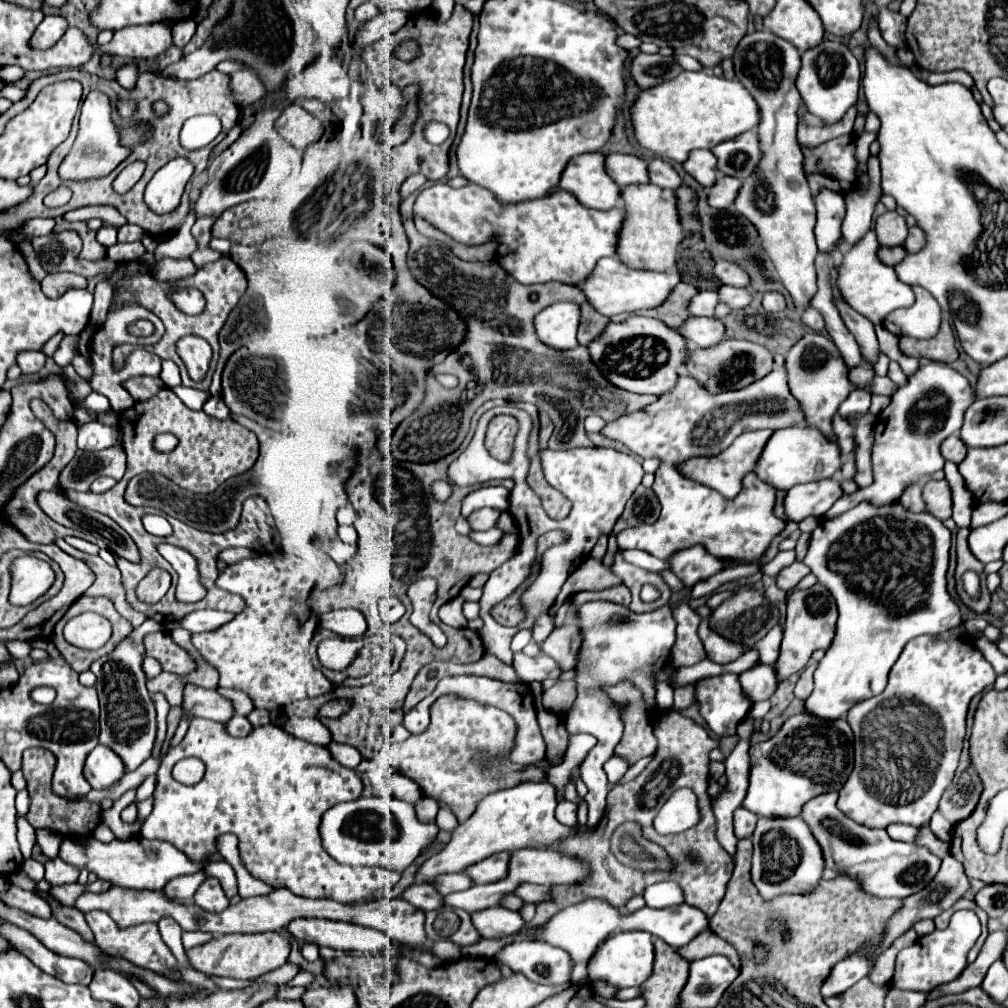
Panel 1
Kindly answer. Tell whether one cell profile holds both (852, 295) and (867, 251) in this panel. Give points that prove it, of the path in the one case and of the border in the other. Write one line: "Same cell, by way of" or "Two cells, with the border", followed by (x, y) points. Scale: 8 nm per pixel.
Same cell, by way of (856, 272)

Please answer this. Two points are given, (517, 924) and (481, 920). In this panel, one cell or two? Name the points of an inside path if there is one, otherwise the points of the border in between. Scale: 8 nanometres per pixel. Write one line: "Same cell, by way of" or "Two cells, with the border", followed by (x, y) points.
Same cell, by way of (499, 917)

